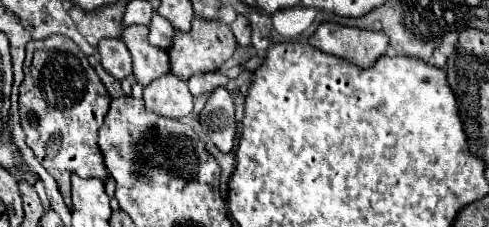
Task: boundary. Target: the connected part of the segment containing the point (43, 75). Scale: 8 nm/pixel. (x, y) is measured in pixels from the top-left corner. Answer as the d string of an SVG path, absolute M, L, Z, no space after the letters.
M62 35L30 41L26 45L24 73L26 79L20 85L20 119L26 143L46 171L62 185L60 193L70 205L70 173L106 181L106 167L96 141L110 107L110 95L88 63L88 57L74 41Z

